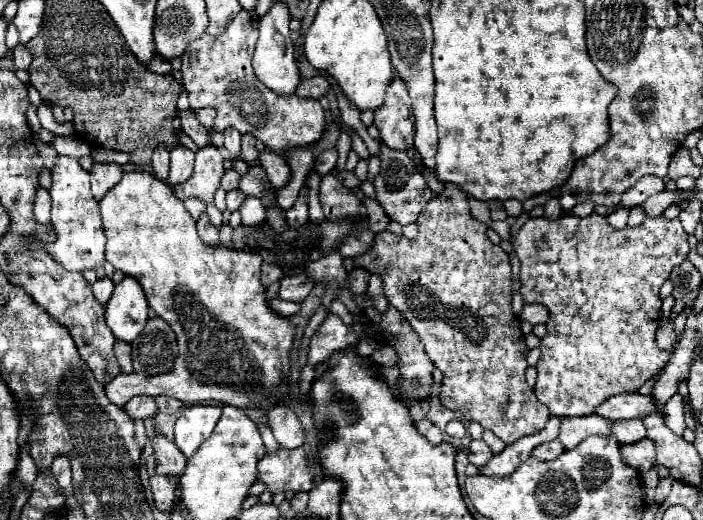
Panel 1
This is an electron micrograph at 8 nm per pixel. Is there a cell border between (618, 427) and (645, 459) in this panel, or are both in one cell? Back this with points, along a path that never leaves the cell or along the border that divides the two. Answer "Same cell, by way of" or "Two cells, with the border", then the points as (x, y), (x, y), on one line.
Two cells, with the border (621, 445), (637, 443), (638, 441), (645, 439), (647, 436)

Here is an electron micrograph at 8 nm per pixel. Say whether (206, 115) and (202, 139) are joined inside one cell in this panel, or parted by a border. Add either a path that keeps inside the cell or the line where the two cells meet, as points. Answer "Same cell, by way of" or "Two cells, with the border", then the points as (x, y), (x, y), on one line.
Two cells, with the border (194, 110), (194, 115), (196, 116), (196, 119), (198, 119), (198, 121), (204, 127), (206, 127), (206, 129), (209, 129), (211, 131)

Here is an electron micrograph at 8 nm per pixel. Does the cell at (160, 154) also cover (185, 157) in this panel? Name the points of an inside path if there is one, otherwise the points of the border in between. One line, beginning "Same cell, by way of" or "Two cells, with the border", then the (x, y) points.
Two cells, with the border (167, 182), (167, 178), (169, 175), (170, 152)

